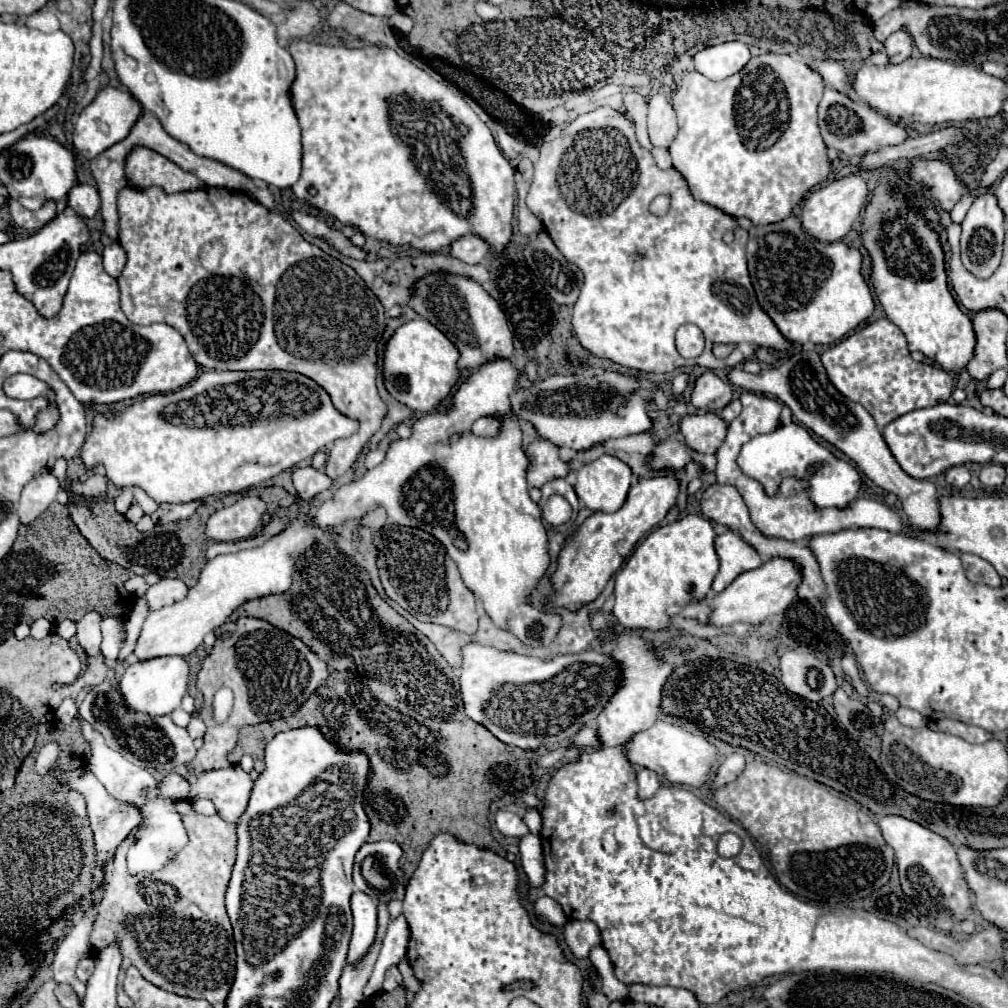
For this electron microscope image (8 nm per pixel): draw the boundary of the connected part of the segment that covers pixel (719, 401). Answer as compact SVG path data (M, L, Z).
M713 371L703 373L695 381L695 389L693 389L693 395L691 395L691 403L699 411L719 413L731 399L733 399L731 385L725 383L723 379L719 379Z

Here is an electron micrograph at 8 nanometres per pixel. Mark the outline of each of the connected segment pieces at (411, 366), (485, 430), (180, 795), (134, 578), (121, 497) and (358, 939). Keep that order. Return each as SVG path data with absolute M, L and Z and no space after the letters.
M413 319L401 325L389 339L383 357L383 375L387 391L401 403L409 405L419 413L435 413L445 409L445 401L451 397L453 389L461 381L461 371L457 367L459 349L427 319Z
M495 415L479 417L471 427L471 433L477 437L497 437L499 431L501 431L501 417Z
M177 773L167 775L167 777L159 783L159 787L161 787L163 795L167 795L167 797L175 797L175 799L185 799L187 793L189 793L189 785L187 785L187 781L185 781L183 777L179 777Z
M131 575L131 579L125 583L125 589L133 595L145 595L147 589L149 589L149 583L145 581L145 577L139 577L139 575Z
M121 489L119 495L117 495L117 499L115 499L115 507L117 507L117 511L119 511L119 513L125 513L125 511L129 509L131 501L133 501L133 493L131 493L131 489Z
M355 891L351 897L351 909L353 909L353 935L349 943L347 963L357 965L373 947L375 935L377 935L377 903L367 897L361 891Z

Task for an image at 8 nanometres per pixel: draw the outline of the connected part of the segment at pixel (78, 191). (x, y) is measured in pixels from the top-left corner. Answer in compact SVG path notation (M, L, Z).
M79 185L71 189L67 205L83 219L93 219L99 213L99 193L91 185Z

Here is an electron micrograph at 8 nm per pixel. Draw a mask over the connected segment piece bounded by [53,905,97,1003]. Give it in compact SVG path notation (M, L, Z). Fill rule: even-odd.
M87 905L83 915L77 917L71 931L59 943L55 951L55 959L53 959L53 979L57 983L73 985L81 1003L85 999L86 985L75 979L75 967L81 959L93 957L93 947L89 937L91 937L95 919L97 919L97 905Z

